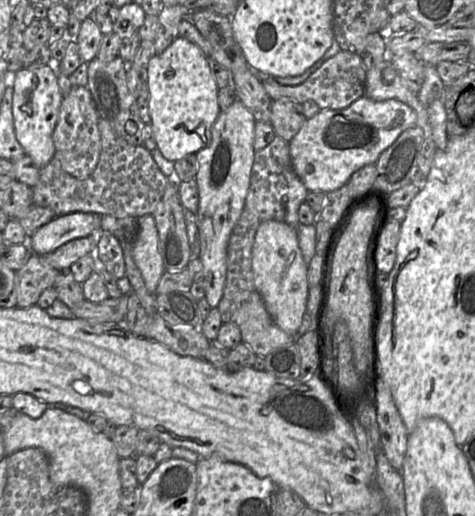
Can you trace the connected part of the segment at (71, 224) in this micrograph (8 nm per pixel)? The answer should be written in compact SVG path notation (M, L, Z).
M74 212L56 216L37 229L28 238L27 245L32 254L43 256L71 240L97 235L100 226L101 215L99 214Z

